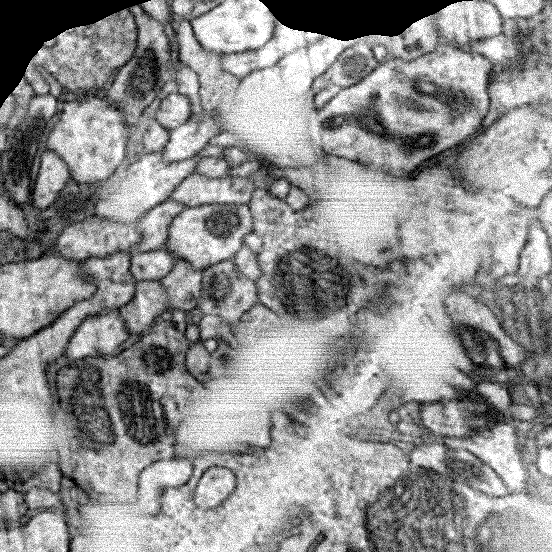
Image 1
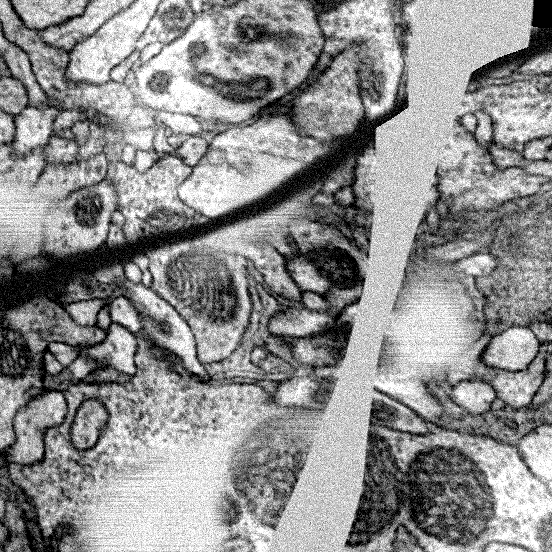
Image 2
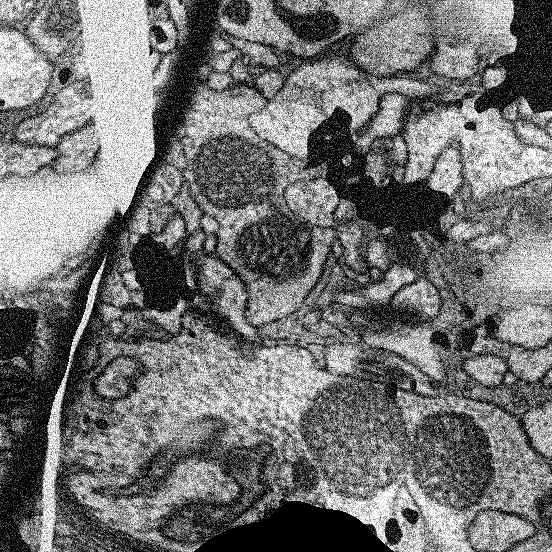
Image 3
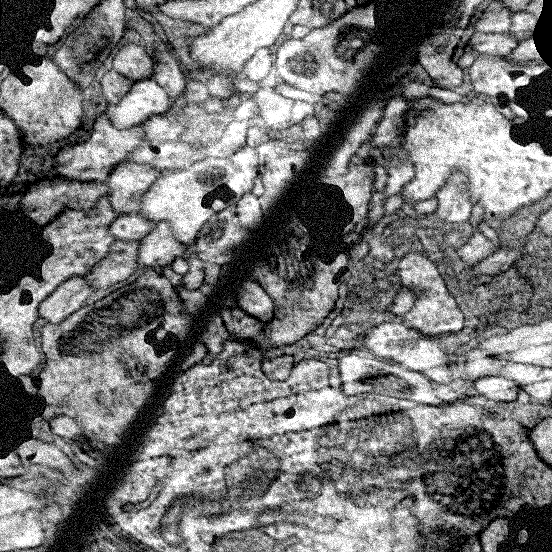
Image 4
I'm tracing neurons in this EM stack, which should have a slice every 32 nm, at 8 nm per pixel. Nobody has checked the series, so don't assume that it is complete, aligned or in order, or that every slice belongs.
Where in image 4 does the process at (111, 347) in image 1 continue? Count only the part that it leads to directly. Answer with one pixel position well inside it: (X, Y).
(73, 294)

